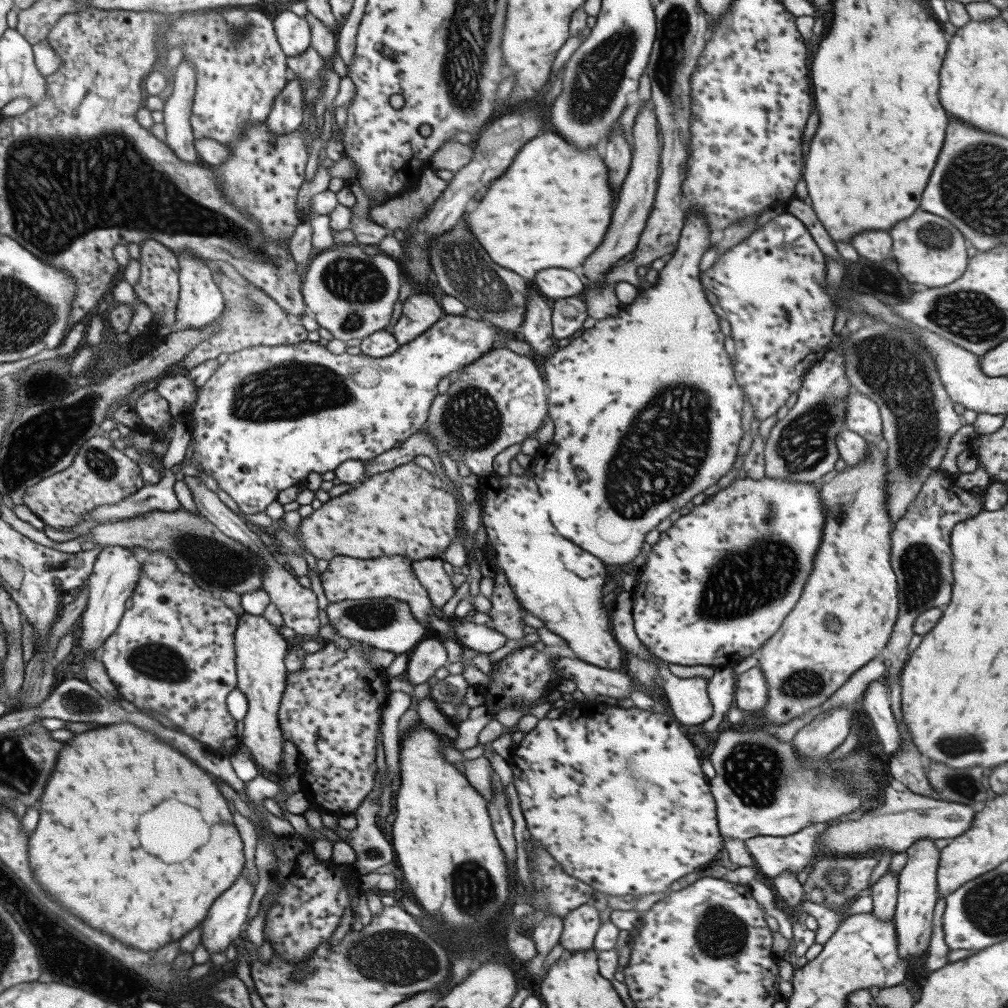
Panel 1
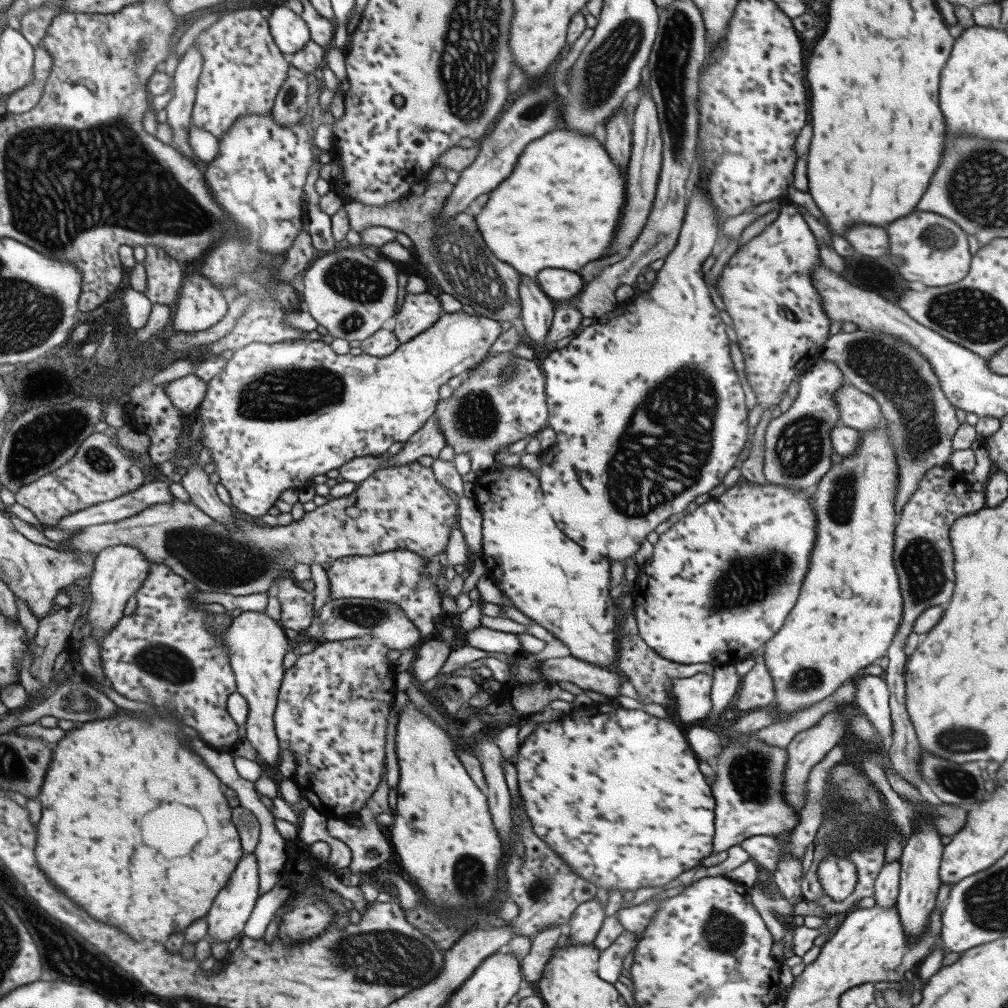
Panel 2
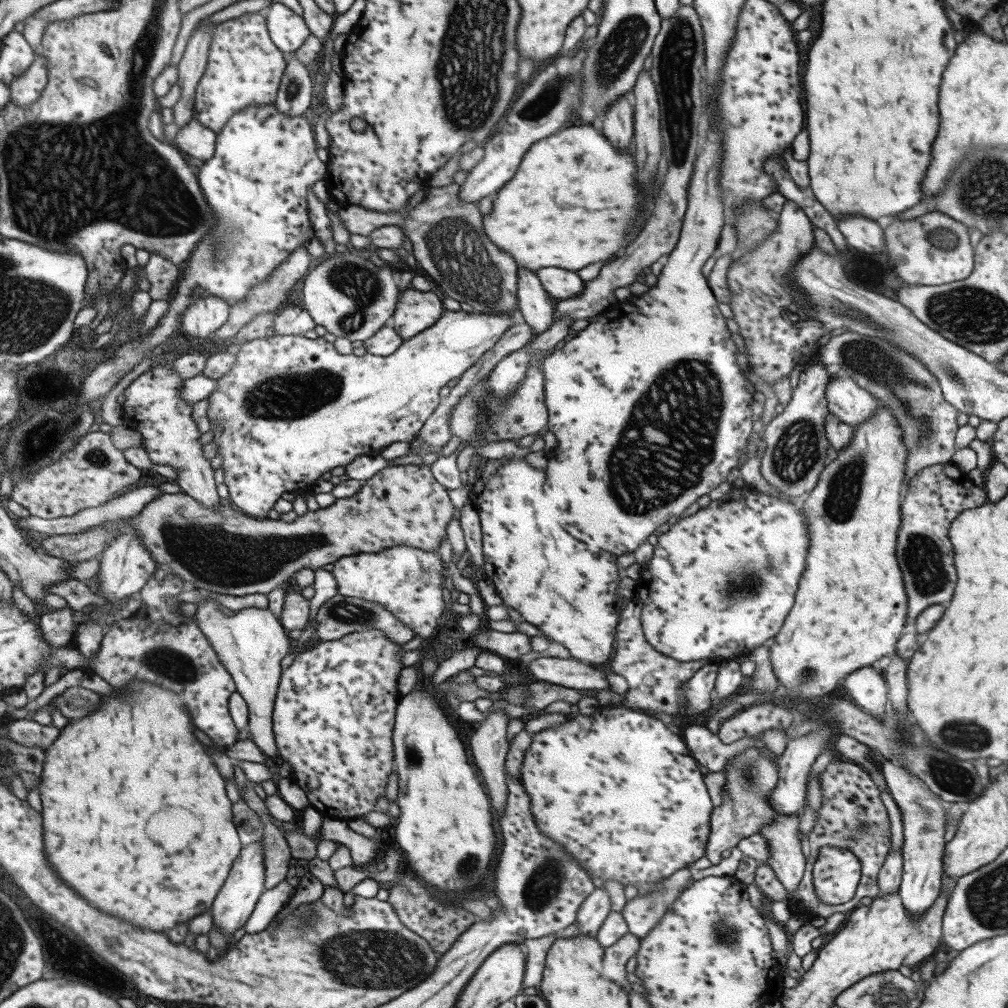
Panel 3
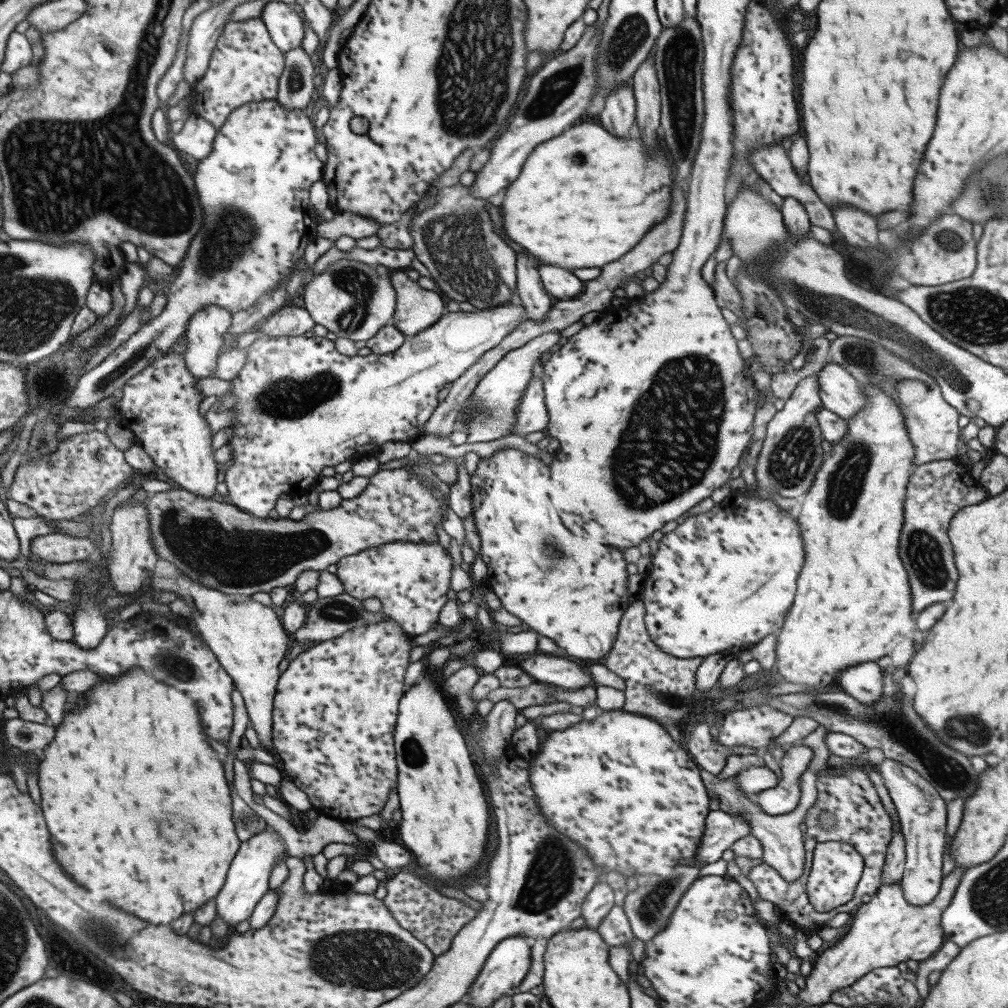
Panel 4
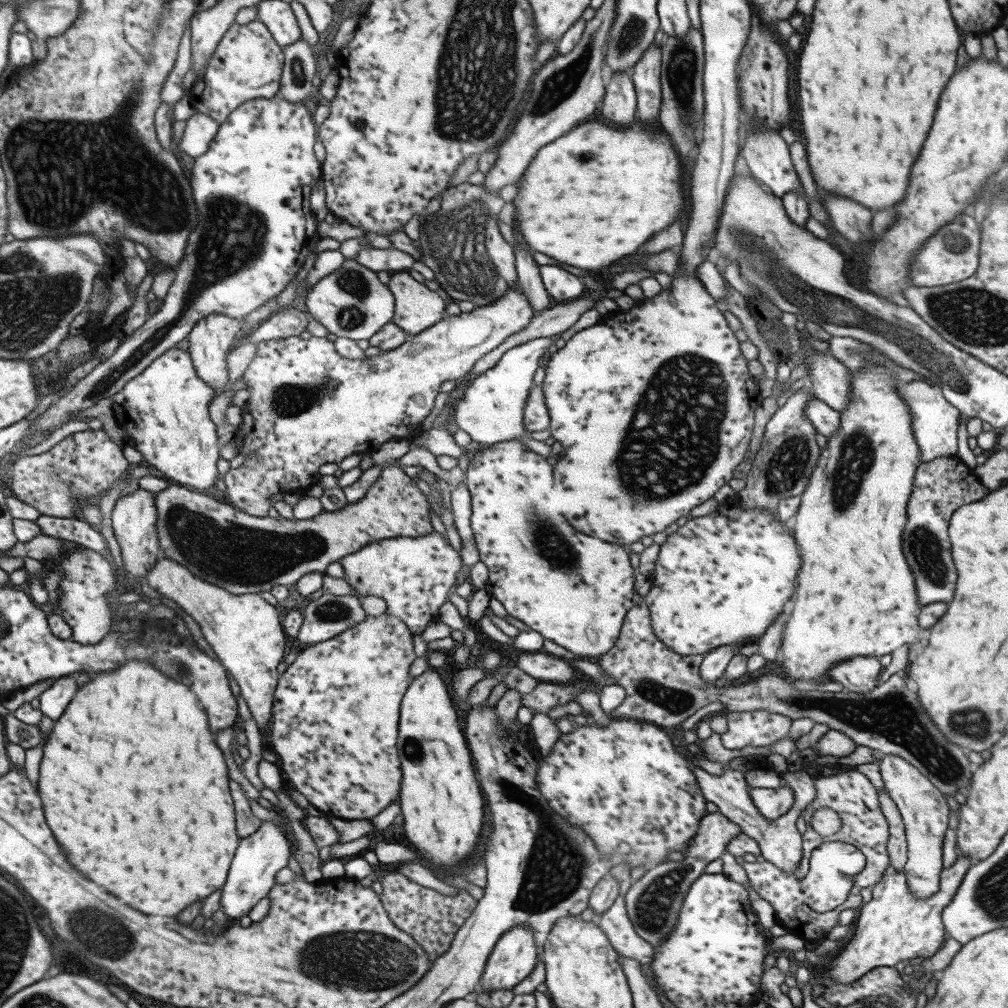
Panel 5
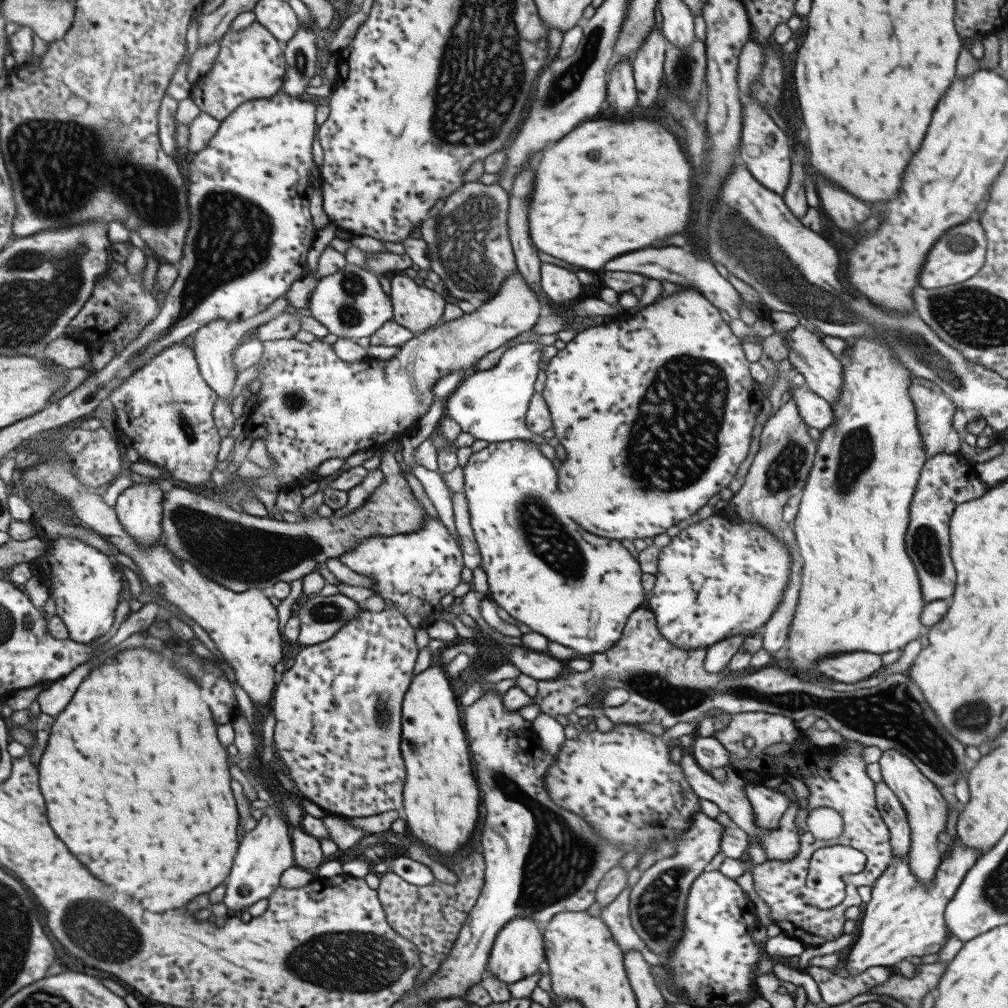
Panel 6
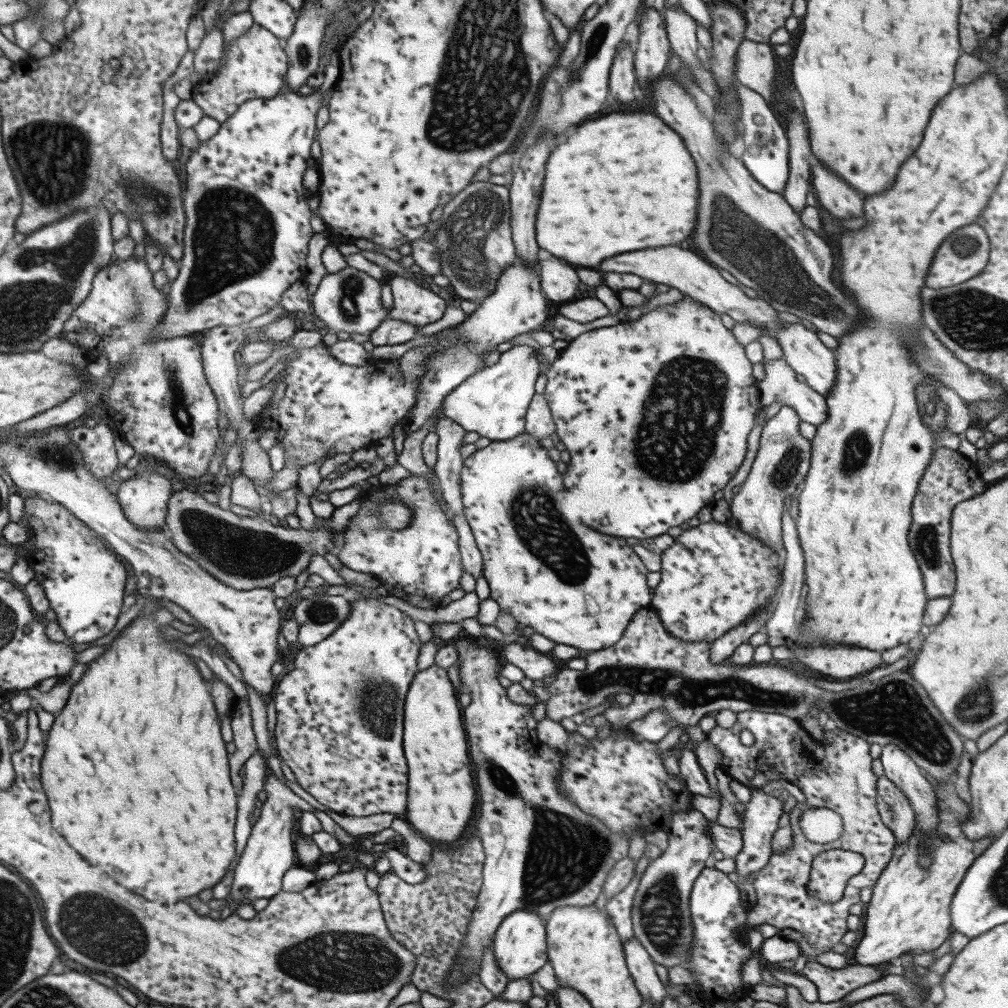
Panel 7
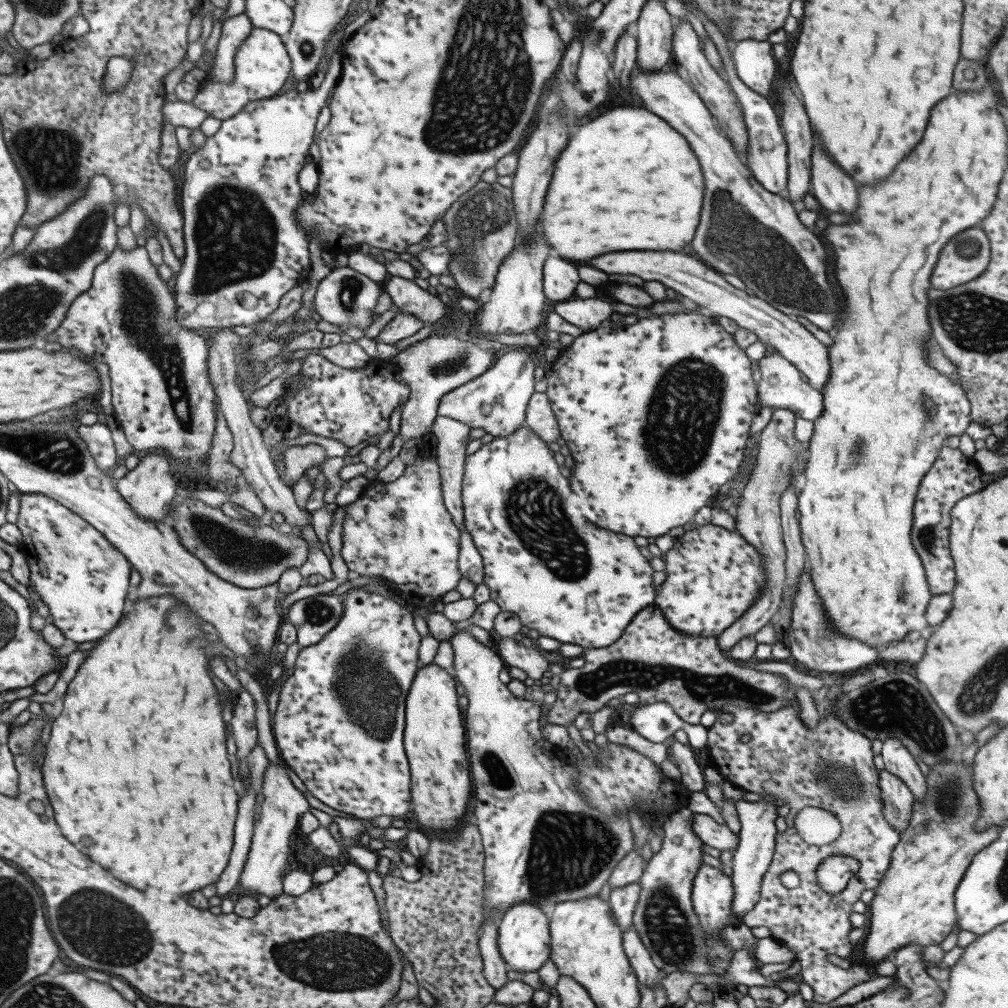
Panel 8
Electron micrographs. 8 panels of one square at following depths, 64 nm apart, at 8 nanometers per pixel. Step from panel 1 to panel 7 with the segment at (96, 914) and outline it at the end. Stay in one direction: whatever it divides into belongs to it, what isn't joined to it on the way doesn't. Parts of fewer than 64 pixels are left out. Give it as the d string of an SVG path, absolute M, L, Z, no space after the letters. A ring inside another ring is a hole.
M135 617L126 627L123 627L106 646L106 650L86 664L81 678L71 685L69 696L59 712L54 717L51 729L44 742L44 751L40 762L40 783L48 800L53 828L67 840L67 844L83 856L89 864L99 866L105 874L113 878L113 882L123 888L143 896L145 900L173 902L193 896L201 890L211 889L223 878L231 864L233 850L233 822L235 822L235 792L229 780L229 766L225 744L219 734L219 716L213 716L213 704L205 690L205 680L201 678L193 658L185 656L177 650L177 641L167 638L157 631L159 622L151 617Z

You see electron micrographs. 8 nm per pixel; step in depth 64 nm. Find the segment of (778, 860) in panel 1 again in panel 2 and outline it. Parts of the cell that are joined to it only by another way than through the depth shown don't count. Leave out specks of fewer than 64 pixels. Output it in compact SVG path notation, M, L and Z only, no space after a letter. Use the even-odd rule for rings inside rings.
M845 738L845 742L842 741L841 743L837 743L817 764L814 764L810 768L810 773L805 784L806 792L808 792L806 794L806 803L804 804L806 809L799 812L800 819L791 831L789 840L786 844L780 844L776 837L763 835L750 836L739 843L739 846L747 852L749 860L754 861L755 864L759 864L759 866L770 874L774 871L778 858L785 853L791 853L796 859L799 859L800 861L802 860L805 847L812 844L813 837L817 832L816 828L820 825L820 822L823 819L822 803L823 796L826 792L824 788L826 787L828 770L831 766L841 763L841 759L845 757L845 749L847 746L851 746L849 738Z

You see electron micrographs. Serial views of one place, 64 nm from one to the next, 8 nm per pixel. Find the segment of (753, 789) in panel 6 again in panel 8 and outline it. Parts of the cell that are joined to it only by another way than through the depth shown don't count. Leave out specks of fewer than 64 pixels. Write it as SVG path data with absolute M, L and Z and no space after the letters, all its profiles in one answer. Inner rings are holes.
M761 798L755 802L742 801L741 799L734 801L740 831L736 836L738 842L732 852L732 871L730 876L733 889L731 899L733 917L741 919L758 901L762 876L768 871L774 851L776 831L773 820L778 816L776 806L777 802L771 802L768 798Z

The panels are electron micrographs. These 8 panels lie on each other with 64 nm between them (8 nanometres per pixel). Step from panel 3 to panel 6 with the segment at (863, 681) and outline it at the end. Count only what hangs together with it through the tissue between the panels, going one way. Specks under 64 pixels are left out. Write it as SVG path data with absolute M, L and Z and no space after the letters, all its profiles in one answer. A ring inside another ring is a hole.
M859 651L821 657L816 662L816 669L821 674L845 684L865 680L883 668L878 654Z

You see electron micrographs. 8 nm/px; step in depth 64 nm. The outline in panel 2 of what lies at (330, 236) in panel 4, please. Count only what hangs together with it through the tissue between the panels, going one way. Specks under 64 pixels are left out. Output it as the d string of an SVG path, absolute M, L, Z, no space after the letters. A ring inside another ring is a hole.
M427 174L423 180L426 187L420 196L410 193L387 206L365 206L355 201L347 202L342 209L346 212L349 228L359 233L370 226L382 226L403 233L412 242L412 255L435 278L441 292L450 294L462 305L471 306L477 315L491 320L505 322L519 316L519 274L489 252L471 214L461 211L444 223L436 221L454 184L447 181L433 182L426 177ZM473 254L481 254L481 258L473 260Z

